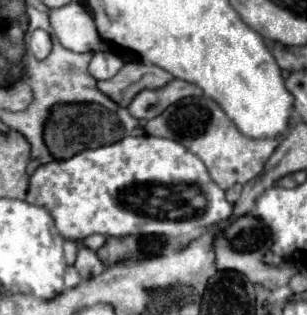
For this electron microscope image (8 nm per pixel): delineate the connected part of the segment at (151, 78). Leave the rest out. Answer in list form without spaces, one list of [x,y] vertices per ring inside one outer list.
[[[127,62],[115,78],[97,82],[97,88],[119,106],[127,108],[129,102],[145,88],[161,88],[173,76],[157,66],[145,66],[143,62]]]

